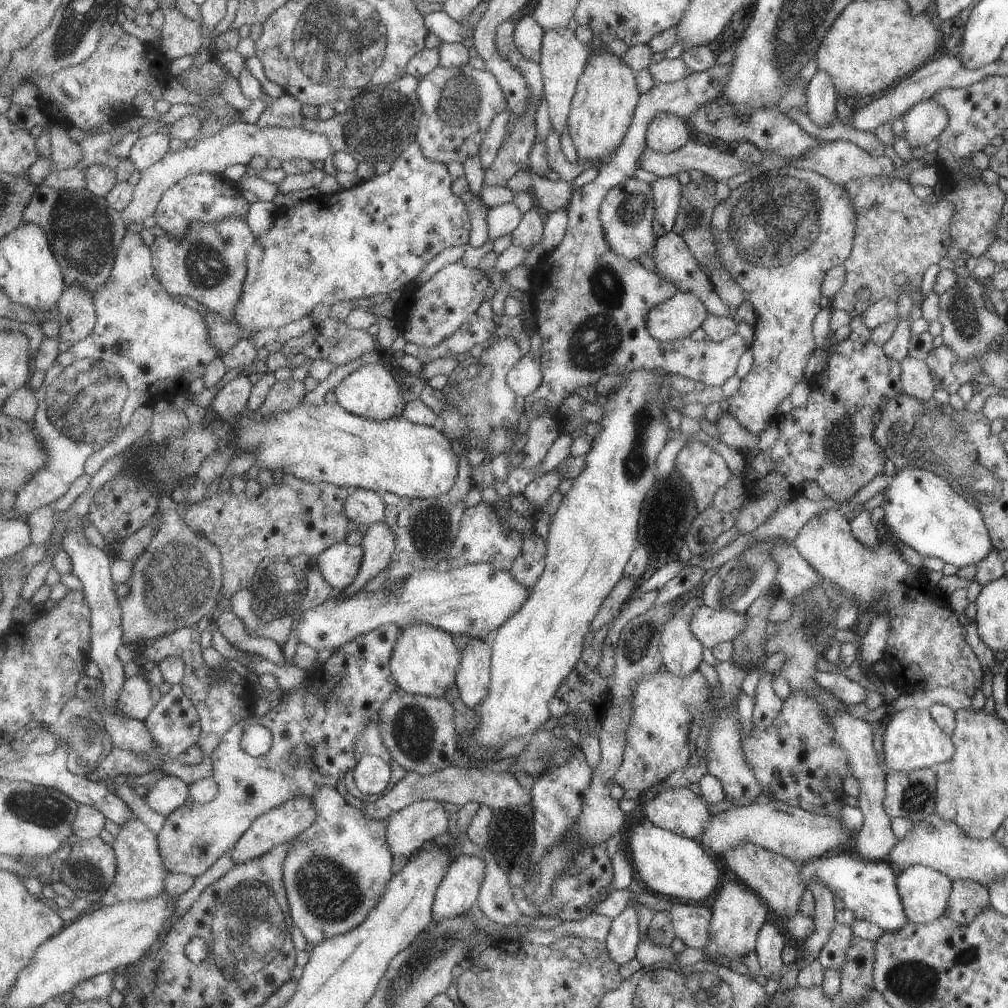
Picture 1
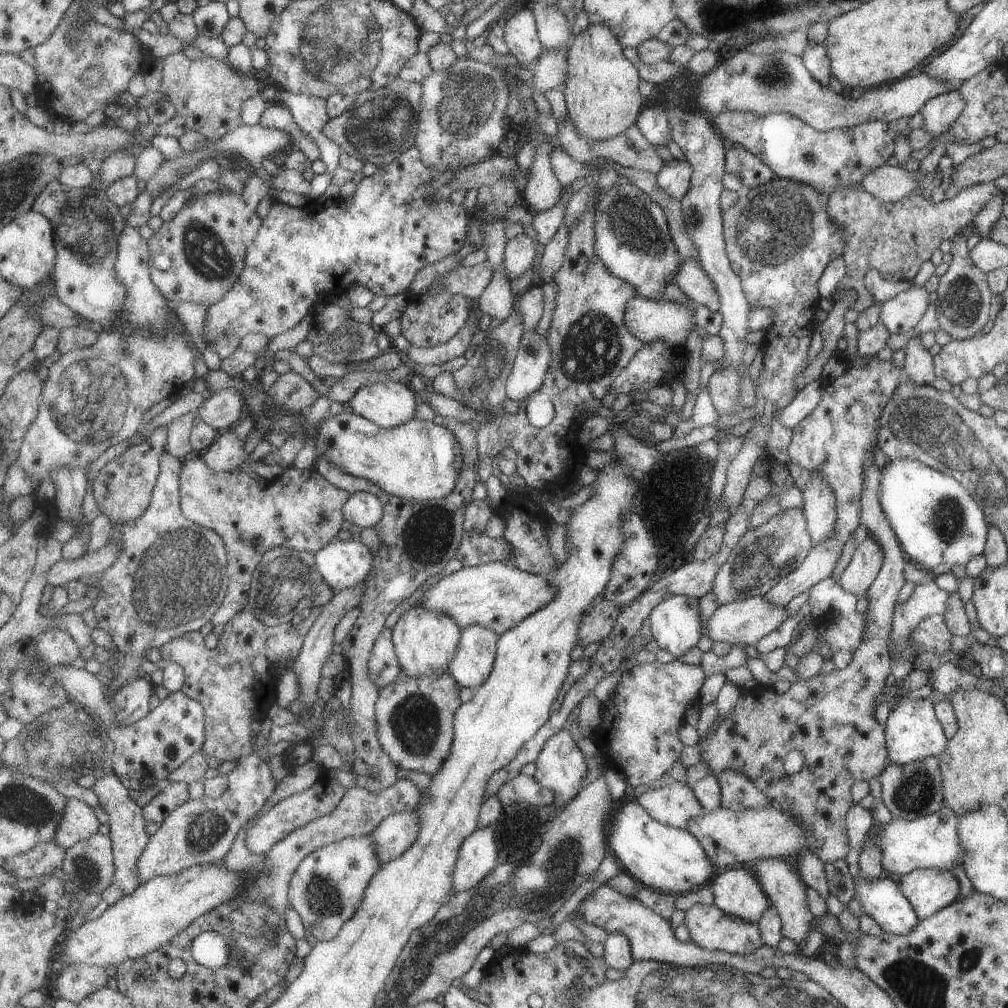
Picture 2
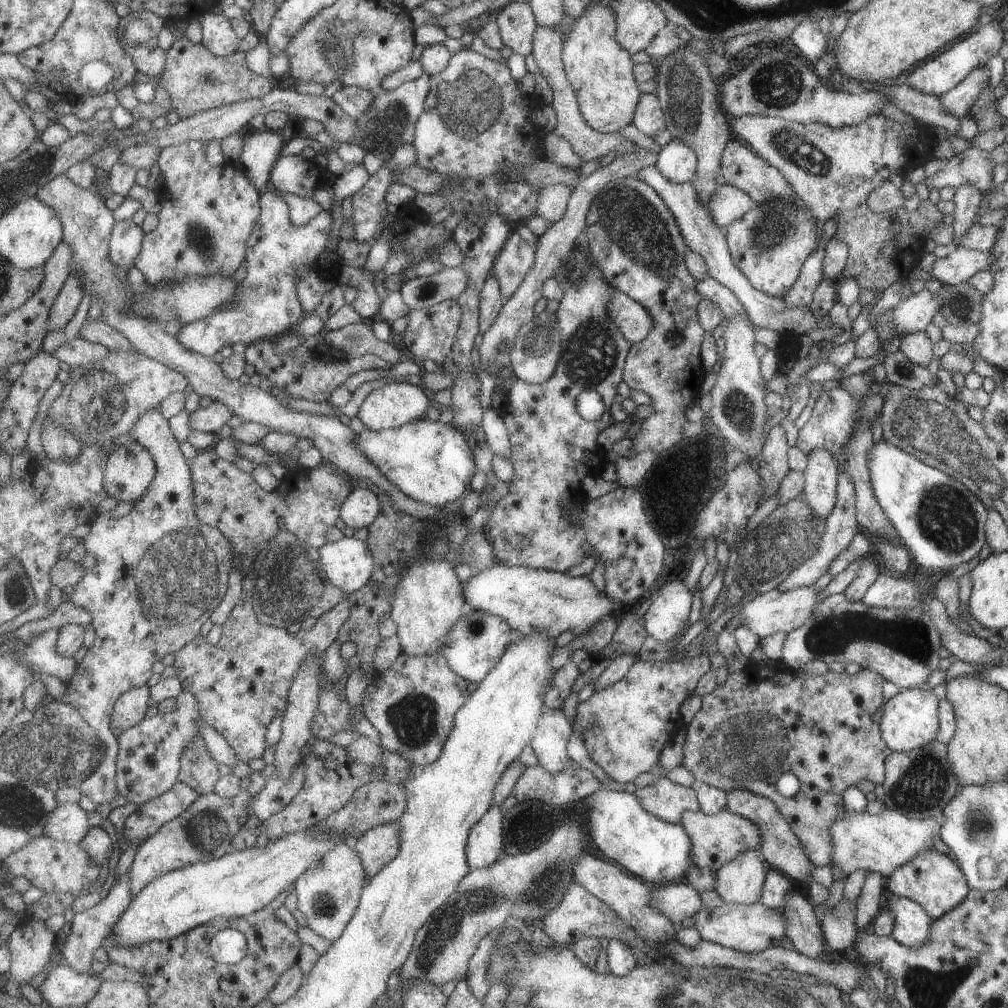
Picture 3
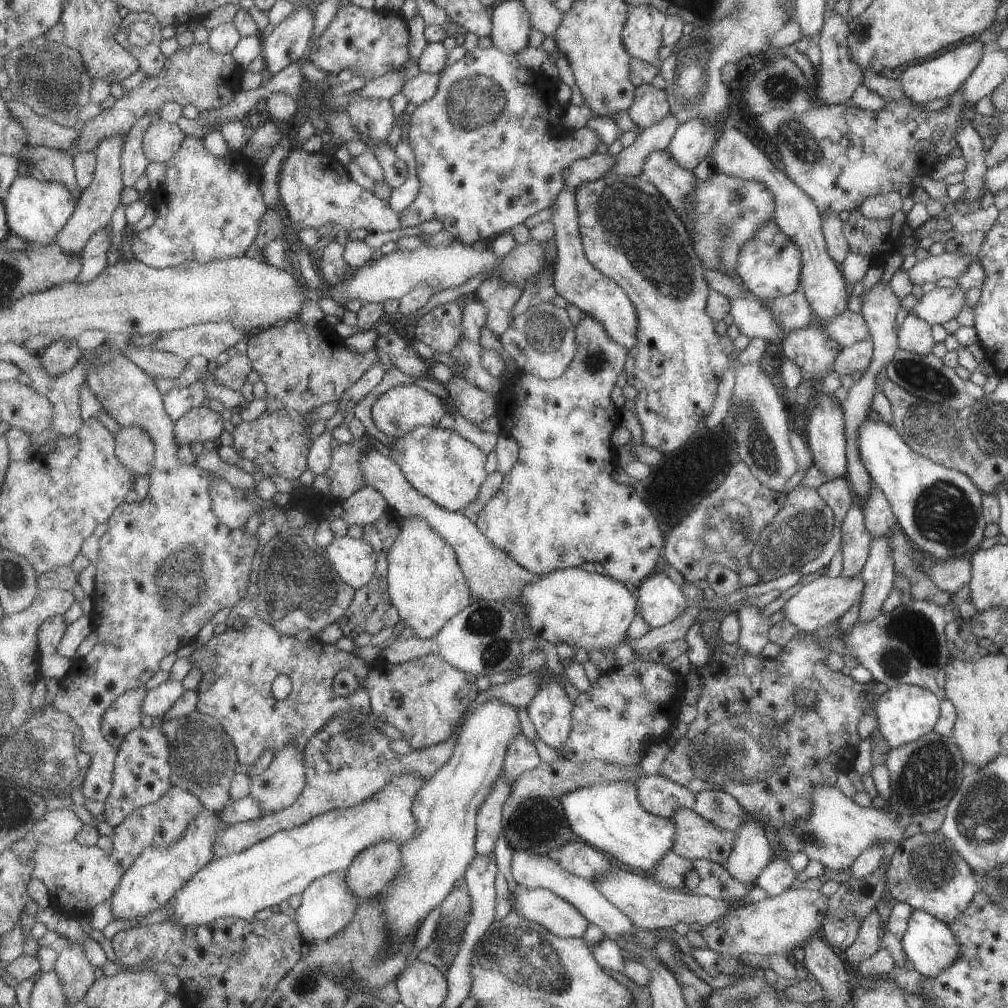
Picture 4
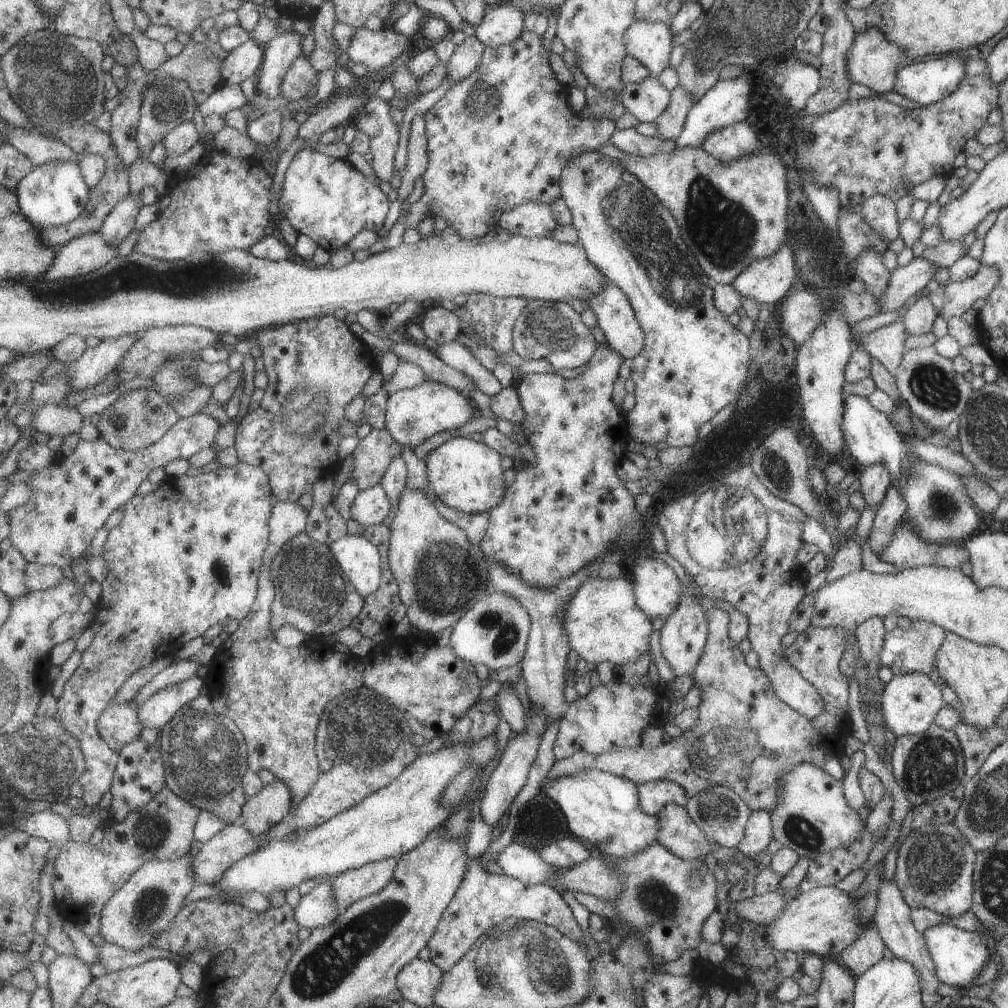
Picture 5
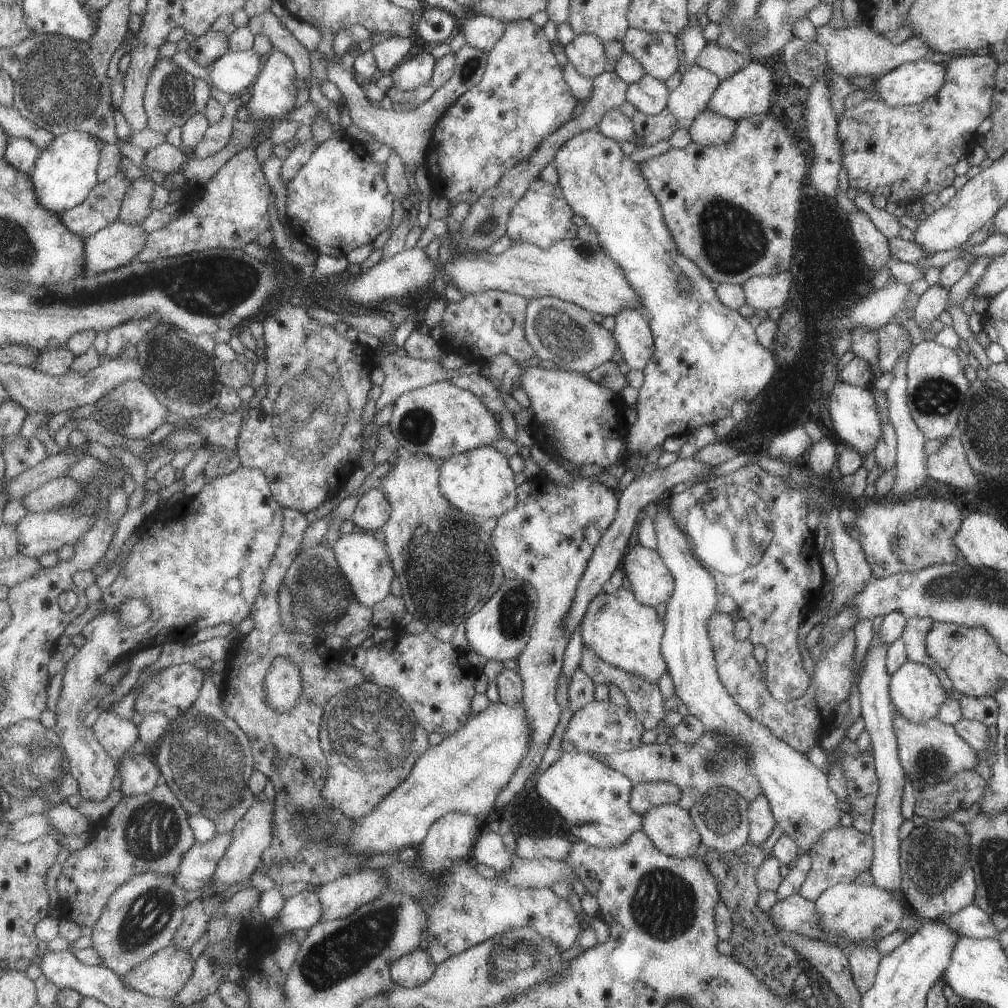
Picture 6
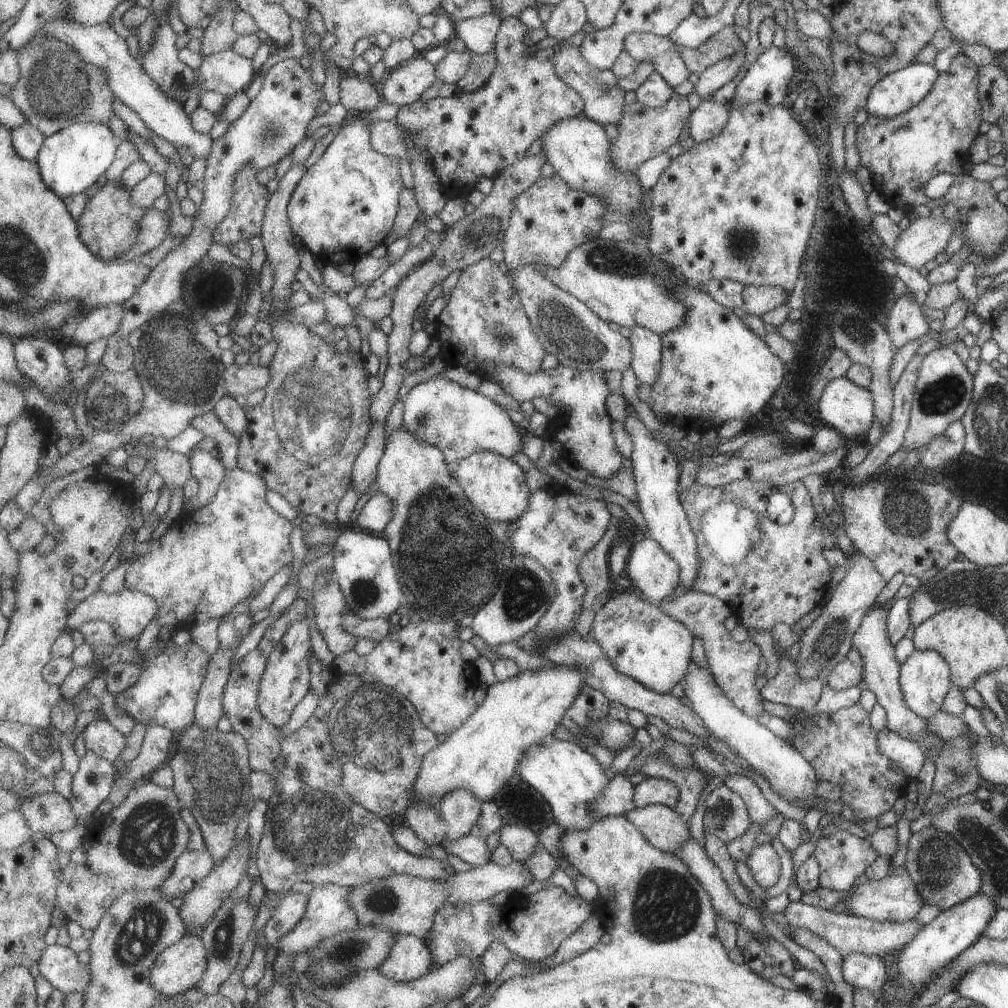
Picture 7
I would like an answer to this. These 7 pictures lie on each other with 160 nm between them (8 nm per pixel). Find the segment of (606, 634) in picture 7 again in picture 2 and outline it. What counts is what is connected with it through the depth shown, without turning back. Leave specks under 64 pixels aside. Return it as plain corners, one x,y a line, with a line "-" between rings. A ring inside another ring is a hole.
491,561
476,567
463,567
424,592
417,605
445,611
465,627
481,623
500,635
519,626
526,618
557,598
558,590
543,575
530,573
503,561

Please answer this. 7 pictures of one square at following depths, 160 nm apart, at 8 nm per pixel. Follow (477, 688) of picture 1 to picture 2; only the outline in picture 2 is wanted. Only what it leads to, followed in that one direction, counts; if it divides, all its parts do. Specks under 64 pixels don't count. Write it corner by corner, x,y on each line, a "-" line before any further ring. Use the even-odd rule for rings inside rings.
481,623
465,627
449,672
461,686
481,686
496,664
500,634

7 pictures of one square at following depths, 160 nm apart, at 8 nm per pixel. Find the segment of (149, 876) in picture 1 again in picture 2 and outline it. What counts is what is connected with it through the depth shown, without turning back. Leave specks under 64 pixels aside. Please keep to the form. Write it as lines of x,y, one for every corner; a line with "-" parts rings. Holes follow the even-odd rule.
113,770
106,775
95,780
91,787
97,796
99,796
101,807
109,816
109,825
111,828
112,845
114,848
114,857
116,860
116,873
109,888
106,888
101,894
100,902
88,910
83,916
85,921
94,921
98,919
111,905
119,902
124,896
133,894
141,886
143,880
138,875
138,866
140,854
143,854
150,836
147,834
147,819
144,815
144,808
141,808
131,796
125,783
117,776

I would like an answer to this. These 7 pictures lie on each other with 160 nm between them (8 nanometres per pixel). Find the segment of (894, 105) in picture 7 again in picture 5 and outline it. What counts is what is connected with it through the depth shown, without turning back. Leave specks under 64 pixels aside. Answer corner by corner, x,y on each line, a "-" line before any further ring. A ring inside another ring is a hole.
966,53
939,55
925,60
916,60
914,63
900,68
893,82
893,92
920,104
921,107
943,100
953,93
960,82
965,78

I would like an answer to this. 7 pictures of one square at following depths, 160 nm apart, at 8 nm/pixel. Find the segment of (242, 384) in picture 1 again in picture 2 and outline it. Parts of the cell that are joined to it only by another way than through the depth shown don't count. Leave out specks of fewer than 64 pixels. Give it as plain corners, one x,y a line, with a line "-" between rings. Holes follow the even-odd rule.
223,389
205,399
197,408
199,416
222,433
243,416
246,400
237,389

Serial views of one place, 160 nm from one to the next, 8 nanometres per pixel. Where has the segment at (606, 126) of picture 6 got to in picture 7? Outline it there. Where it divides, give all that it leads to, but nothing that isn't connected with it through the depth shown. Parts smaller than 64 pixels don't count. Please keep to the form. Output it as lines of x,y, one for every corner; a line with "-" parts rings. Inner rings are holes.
566,43
559,45
559,50
551,57
555,62
557,75
561,81
576,91
584,99
584,117
599,123
602,127
607,124
618,125
623,114
624,92
617,88
617,77
611,70
595,70
589,66
584,58
581,58
581,51
578,46
568,46

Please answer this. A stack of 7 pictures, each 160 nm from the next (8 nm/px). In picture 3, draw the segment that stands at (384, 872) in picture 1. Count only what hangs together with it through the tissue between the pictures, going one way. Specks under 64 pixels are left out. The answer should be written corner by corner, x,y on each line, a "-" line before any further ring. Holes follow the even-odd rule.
351,842
339,844
329,850
321,864
305,872
295,882
295,894
298,900
298,910
305,916
307,927
319,937
331,941
339,940
345,933
345,928
352,922
353,916
360,906
361,894
368,884
367,872
361,854
353,850

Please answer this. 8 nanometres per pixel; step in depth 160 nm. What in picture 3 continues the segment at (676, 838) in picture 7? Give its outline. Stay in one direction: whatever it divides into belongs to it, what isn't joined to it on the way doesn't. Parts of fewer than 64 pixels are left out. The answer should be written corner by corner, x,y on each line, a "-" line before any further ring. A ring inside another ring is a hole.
726,809
719,810
713,815
702,814
700,810
697,812
685,810
681,814
680,824
692,842
691,858
695,860
697,867
710,869
714,873
739,854
747,850
759,851
761,848
761,834
757,826
751,820
736,816

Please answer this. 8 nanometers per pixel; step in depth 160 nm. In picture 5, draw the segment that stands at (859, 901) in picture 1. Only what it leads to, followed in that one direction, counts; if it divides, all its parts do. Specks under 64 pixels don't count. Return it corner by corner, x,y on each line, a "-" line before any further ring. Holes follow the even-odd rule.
935,924
929,926
921,933
925,950
931,958
933,970
938,982
957,987
969,986
971,980
981,972
982,966
988,962
989,952
985,946
985,940
981,940
981,935
973,932
966,932
950,926
949,924

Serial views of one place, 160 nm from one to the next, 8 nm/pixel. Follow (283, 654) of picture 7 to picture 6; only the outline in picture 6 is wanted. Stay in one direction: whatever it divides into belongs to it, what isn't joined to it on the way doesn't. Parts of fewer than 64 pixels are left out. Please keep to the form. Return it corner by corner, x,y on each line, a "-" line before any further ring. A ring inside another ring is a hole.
277,658
273,670
267,677
267,702
279,710
287,712
297,706
303,694
303,681
299,666
289,658

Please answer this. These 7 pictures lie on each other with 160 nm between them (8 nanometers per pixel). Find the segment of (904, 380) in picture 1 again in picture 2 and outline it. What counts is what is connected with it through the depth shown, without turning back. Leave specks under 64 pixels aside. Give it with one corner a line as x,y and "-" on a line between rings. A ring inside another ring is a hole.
919,336
907,340
904,352
903,377
918,385
931,385
934,379
932,356
921,344

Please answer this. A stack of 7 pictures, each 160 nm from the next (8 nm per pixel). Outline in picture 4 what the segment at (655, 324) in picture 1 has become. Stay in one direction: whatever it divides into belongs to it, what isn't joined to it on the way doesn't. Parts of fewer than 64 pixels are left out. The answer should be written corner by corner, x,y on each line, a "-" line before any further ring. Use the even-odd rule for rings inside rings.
571,188
561,190
557,202
550,207
551,222
554,224
554,236
559,244
559,256
554,274
554,286
558,294
574,305
584,314
591,314
597,322
601,322
605,332
617,344
631,349
636,342
637,310
625,292
609,278
600,274
585,258
577,225
577,208
575,194

